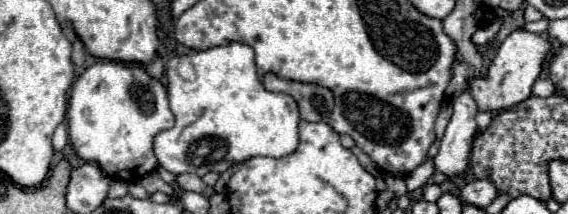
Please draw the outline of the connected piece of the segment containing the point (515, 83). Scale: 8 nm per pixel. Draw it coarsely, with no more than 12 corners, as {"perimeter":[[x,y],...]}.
{"perimeter":[[518,27],[470,91],[480,111],[532,95],[550,39]]}

